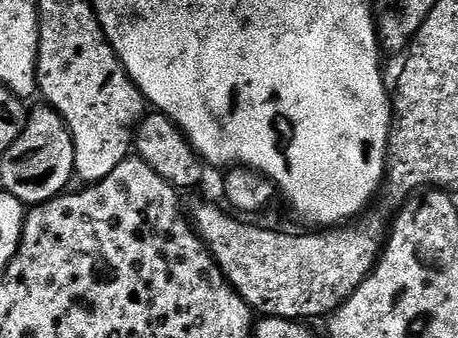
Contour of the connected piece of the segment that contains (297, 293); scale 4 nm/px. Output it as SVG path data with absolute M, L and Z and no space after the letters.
M201 202L193 214L191 210L191 221L225 279L254 312L270 318L310 320L332 315L377 265L387 242L387 222L385 226L373 213L352 224L309 232L313 234L284 234L252 226L252 221L242 220L228 209L220 210L213 202Z

